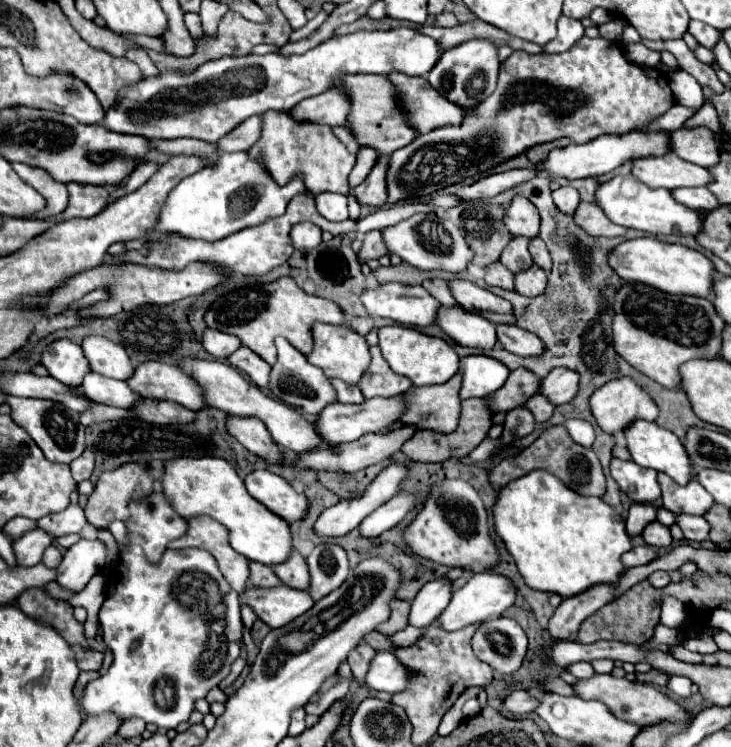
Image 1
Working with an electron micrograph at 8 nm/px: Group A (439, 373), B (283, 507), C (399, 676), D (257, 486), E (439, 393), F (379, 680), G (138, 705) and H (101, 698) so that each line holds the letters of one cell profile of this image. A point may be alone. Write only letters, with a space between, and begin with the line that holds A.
A
B D
C F
E
G H

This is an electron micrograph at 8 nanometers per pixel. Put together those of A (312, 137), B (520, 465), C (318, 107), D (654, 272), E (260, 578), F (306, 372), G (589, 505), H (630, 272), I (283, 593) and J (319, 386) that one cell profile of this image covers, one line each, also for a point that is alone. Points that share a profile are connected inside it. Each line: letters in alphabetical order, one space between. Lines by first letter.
A
B
C
D H
E
F J
G
I

